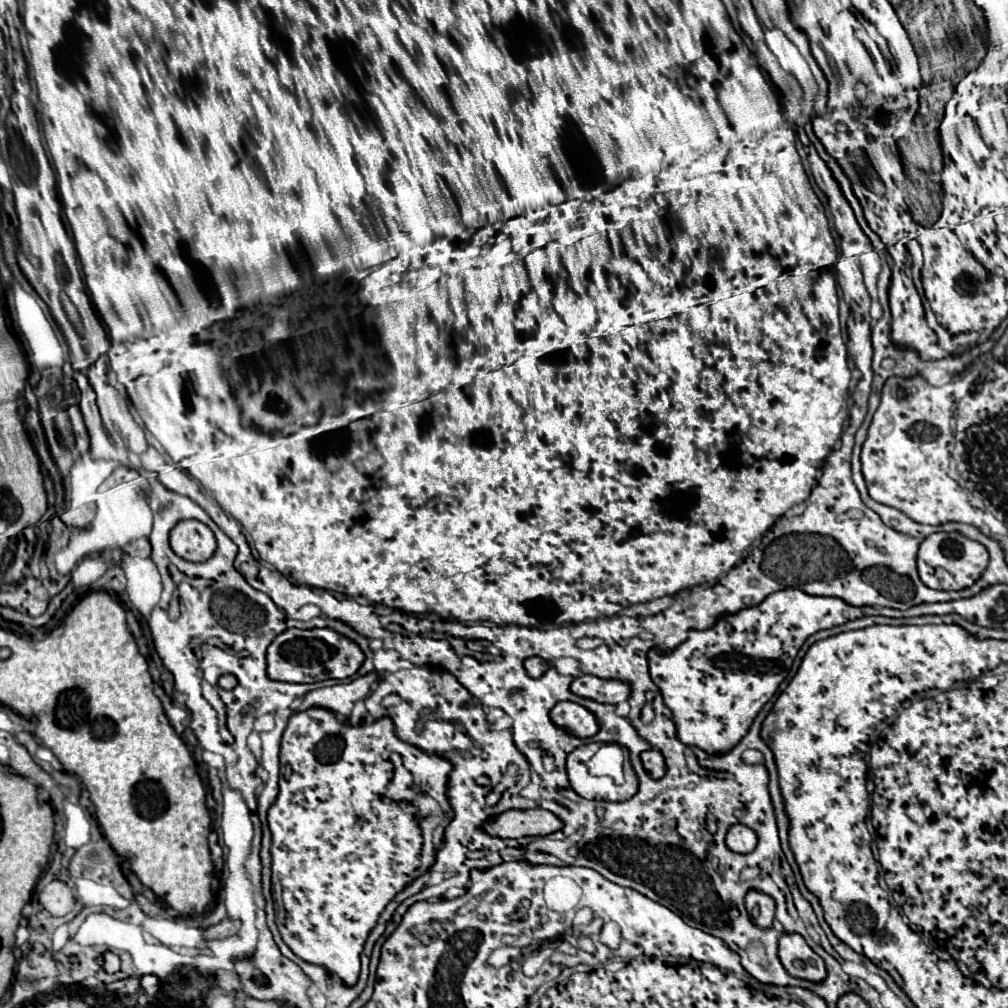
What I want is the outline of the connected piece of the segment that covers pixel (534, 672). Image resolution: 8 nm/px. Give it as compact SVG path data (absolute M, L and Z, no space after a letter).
M530 657L530 659L524 661L526 673L528 673L530 677L534 677L534 679L536 679L536 677L542 677L548 667L550 667L548 661L544 661L544 659L540 659L540 657Z

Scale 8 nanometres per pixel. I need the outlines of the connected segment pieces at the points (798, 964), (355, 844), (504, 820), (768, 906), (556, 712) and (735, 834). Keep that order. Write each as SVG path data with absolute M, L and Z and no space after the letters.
M792 933L780 937L780 961L792 977L820 983L826 979L826 967L820 955L816 955L804 937Z
M308 709L308 711L302 711L302 713L294 713L288 721L288 727L282 735L280 745L280 773L283 773L283 769L286 765L292 767L292 775L288 779L284 779L284 775L280 775L279 778L279 793L276 803L268 809L268 827L270 827L270 833L272 833L272 847L270 847L270 853L272 853L272 897L274 897L274 911L276 911L276 925L278 925L278 931L284 939L284 943L304 961L308 963L314 963L314 965L320 965L324 969L328 969L330 973L336 971L336 975L346 983L346 985L352 985L352 981L356 981L358 973L360 973L360 953L362 953L362 947L364 947L364 941L370 933L370 929L376 925L380 913L384 911L384 907L396 897L396 893L400 893L410 881L414 881L416 877L424 875L430 867L426 863L422 863L422 831L420 827L414 827L414 823L418 821L406 821L404 815L412 813L412 819L418 819L416 817L416 811L410 803L406 801L392 801L388 795L386 795L386 785L390 783L392 779L392 773L394 773L394 767L390 763L390 753L396 751L400 753L402 757L402 763L408 771L412 771L412 777L414 777L414 783L426 791L426 795L430 795L432 799L438 801L438 805L442 807L442 811L448 811L450 805L448 805L448 799L444 797L444 781L448 779L448 773L452 771L452 765L448 765L448 761L444 761L442 757L432 757L428 753L420 753L420 749L412 749L412 745L404 745L404 741L400 741L392 729L392 721L388 717L384 719L378 719L370 725L362 723L358 727L352 727L348 721L340 723L336 719L334 713L330 711L324 711L324 709Z
M528 809L528 811L504 811L496 817L490 817L482 829L492 837L528 837L528 835L548 835L558 831L562 821L546 809Z
M756 891L748 893L746 911L754 925L758 925L762 929L770 929L772 921L774 921L774 909L776 909L776 903L772 901L772 897L768 897L764 893L756 893Z
M572 701L556 703L550 709L550 719L556 727L560 727L566 733L570 733L574 737L580 737L580 739L594 737L596 729L598 729L592 713L588 713L588 709L584 709L578 703L572 703Z
M732 825L726 835L726 845L734 853L752 853L756 847L756 833L746 825Z

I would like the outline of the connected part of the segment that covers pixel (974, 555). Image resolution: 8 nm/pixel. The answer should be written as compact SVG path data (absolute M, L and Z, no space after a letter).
M934 533L922 541L916 567L924 585L944 591L962 591L972 587L988 567L988 551L984 545L970 541L960 533Z

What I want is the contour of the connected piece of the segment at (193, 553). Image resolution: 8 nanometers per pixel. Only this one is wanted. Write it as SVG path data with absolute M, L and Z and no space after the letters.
M188 519L170 531L170 547L186 561L208 561L216 551L216 539L208 525Z

